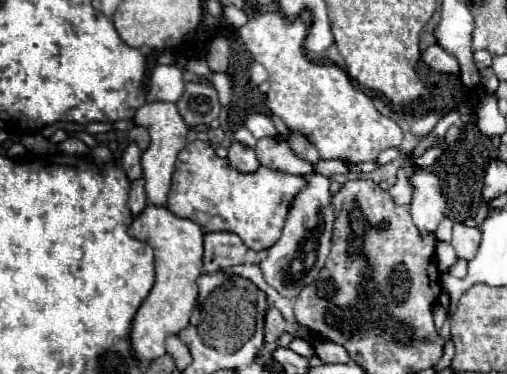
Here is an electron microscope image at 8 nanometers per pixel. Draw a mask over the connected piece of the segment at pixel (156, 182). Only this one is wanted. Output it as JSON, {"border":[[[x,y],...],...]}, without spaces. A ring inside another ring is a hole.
{"border":[[[149,102],[149,104],[143,104],[135,114],[135,124],[147,128],[147,132],[151,136],[149,148],[141,154],[147,204],[165,206],[171,176],[173,176],[173,170],[175,170],[175,160],[177,160],[179,150],[185,148],[185,144],[187,144],[189,126],[183,122],[183,118],[179,116],[177,106],[173,102]]]}

